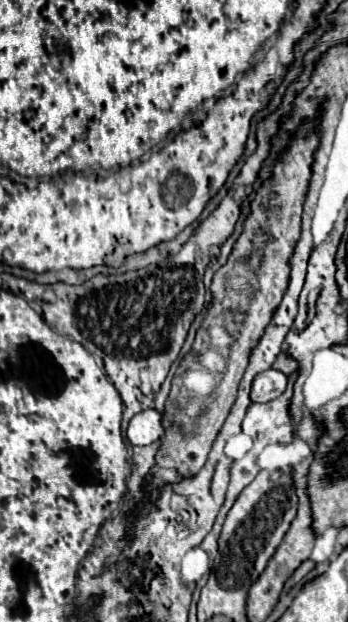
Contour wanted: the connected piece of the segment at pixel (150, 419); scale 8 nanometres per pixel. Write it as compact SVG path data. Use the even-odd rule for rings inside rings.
M146 409L132 417L126 437L132 445L150 445L164 435L162 415L156 409Z

